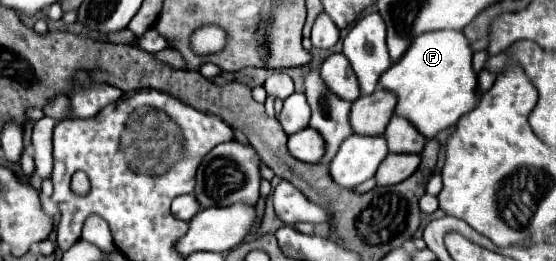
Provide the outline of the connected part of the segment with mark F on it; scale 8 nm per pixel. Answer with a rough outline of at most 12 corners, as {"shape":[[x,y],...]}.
{"shape":[[428,31],[382,77],[424,137],[480,103],[462,31]]}

